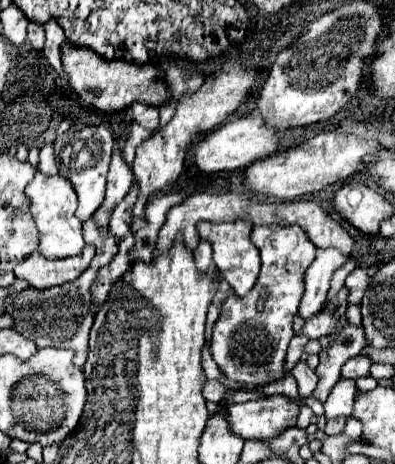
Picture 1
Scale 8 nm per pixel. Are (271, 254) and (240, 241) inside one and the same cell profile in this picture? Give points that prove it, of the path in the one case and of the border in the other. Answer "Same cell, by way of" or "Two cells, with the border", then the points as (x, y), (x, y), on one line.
Two cells, with the border (235, 294), (241, 297), (247, 296), (256, 285), (261, 270), (261, 256), (258, 247), (251, 239), (253, 225)

